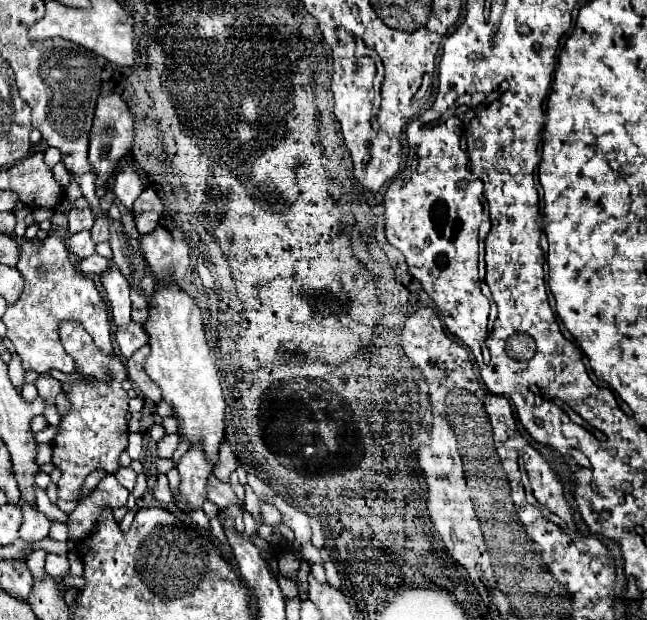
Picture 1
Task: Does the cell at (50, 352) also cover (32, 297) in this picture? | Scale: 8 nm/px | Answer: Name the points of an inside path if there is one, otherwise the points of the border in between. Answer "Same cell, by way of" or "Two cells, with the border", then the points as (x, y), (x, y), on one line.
Same cell, by way of (27, 309)

